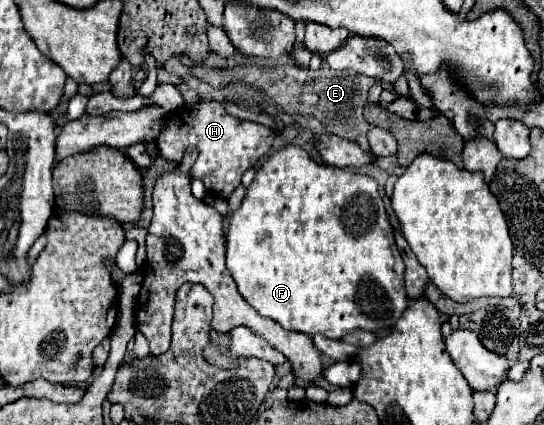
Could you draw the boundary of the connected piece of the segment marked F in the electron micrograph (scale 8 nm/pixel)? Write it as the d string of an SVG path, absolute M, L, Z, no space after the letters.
M287 146L279 152L275 152L259 170L255 180L251 182L251 186L247 188L247 196L241 204L241 208L237 208L231 218L229 218L229 230L227 230L227 268L231 272L231 276L237 282L237 288L241 292L241 296L265 318L271 318L275 322L279 322L285 330L295 330L295 332L303 332L303 334L323 334L331 340L341 340L343 336L347 336L353 330L369 330L369 332L377 332L377 330L385 330L385 328L393 328L395 322L401 318L401 314L407 310L409 306L409 298L405 292L405 264L403 258L395 246L395 238L393 238L393 228L389 224L383 200L377 192L377 182L369 176L357 174L351 168L333 168L327 164L317 164L309 158L309 154L305 150L301 150L299 146Z

